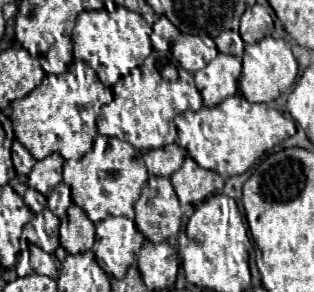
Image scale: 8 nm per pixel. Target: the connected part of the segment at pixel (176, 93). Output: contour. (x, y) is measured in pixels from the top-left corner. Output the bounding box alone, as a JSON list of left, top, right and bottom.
[96,50,203,152]

